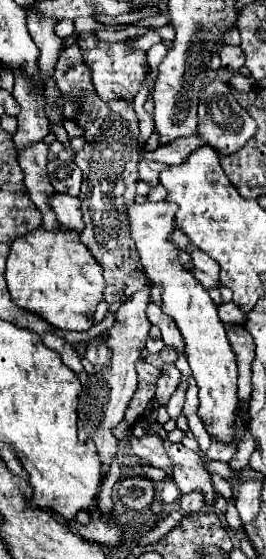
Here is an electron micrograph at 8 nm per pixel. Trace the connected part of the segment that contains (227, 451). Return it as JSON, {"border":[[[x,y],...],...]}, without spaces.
{"border":[[[212,441],[206,457],[214,459],[214,461],[224,461],[228,463],[232,457],[236,455],[236,447],[234,445],[228,445],[228,443],[220,443],[220,441]]]}

